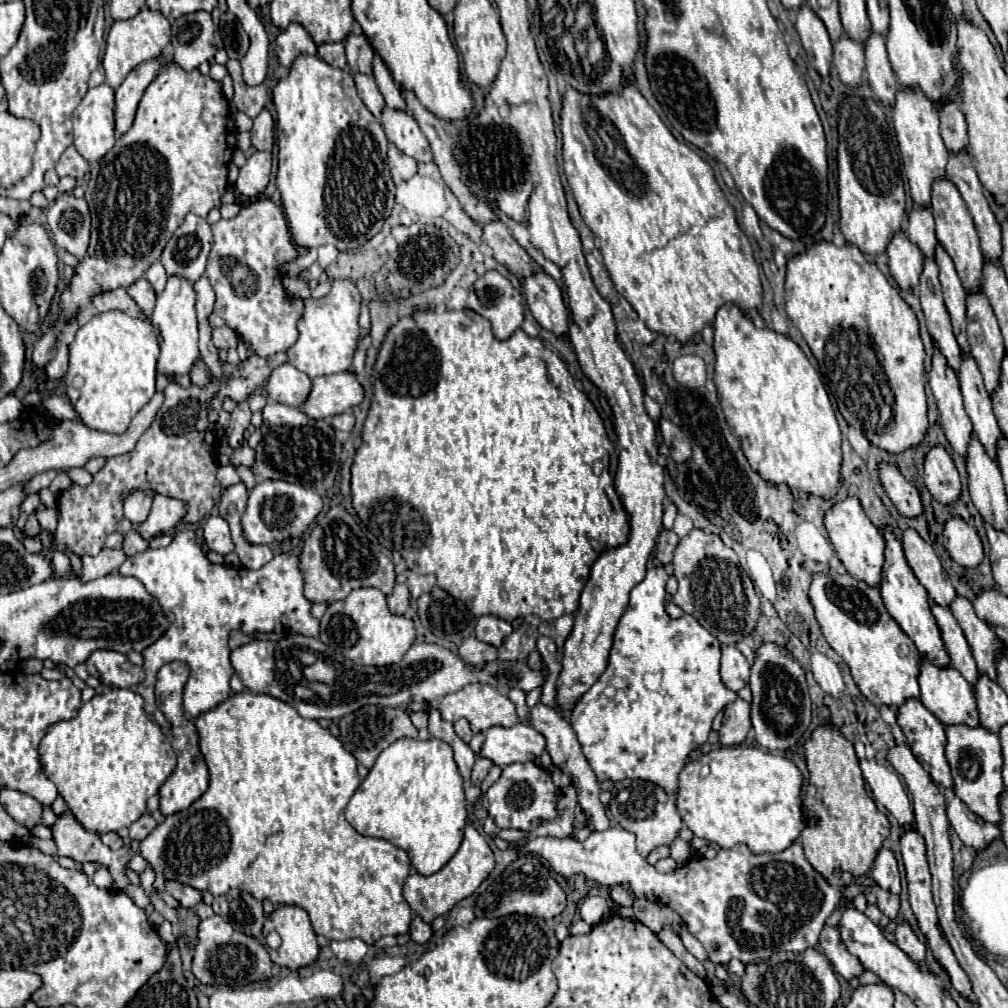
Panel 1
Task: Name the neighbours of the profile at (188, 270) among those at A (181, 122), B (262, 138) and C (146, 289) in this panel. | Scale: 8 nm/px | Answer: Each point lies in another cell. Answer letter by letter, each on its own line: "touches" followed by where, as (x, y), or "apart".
A: touches (186, 216)
B: apart
C: apart

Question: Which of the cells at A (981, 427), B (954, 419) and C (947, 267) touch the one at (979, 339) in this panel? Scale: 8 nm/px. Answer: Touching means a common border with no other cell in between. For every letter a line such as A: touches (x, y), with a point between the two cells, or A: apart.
A: touches (981, 374)
B: apart
C: touches (966, 325)

